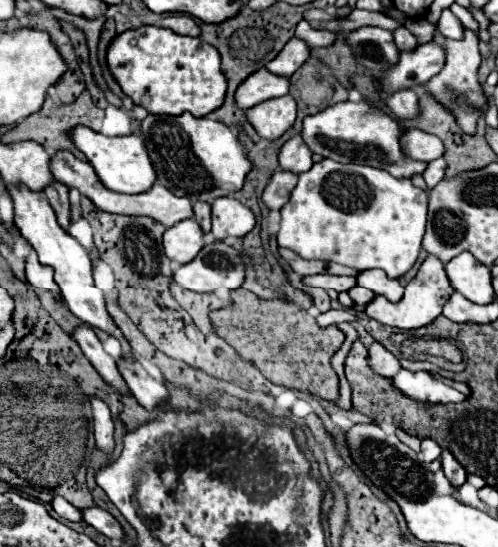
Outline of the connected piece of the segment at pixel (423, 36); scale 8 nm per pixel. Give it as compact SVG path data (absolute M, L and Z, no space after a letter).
M408 18L404 26L416 36L418 44L425 44L433 40L434 26L424 18L418 18L418 20Z

